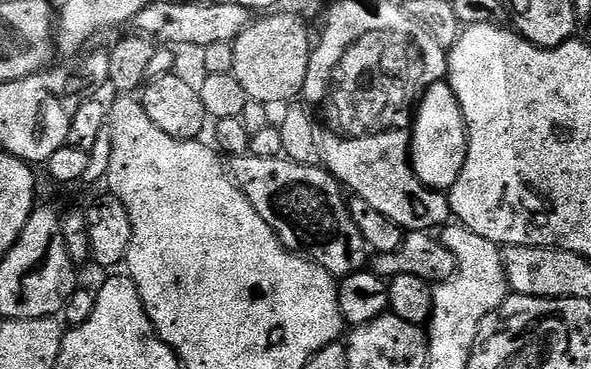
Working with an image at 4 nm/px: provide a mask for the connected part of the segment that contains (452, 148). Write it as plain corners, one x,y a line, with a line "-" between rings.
433,82
419,101
412,120
411,167
432,191
448,192
464,169
468,156
467,122
450,82

